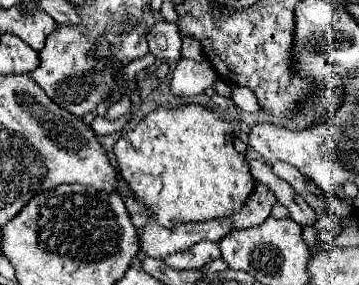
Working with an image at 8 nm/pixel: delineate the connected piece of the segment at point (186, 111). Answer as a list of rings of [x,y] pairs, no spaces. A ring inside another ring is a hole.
[[[182,105],[182,107],[176,107],[176,109],[158,107],[156,111],[152,111],[150,115],[146,115],[146,119],[142,119],[130,133],[122,135],[122,137],[116,141],[116,145],[114,145],[114,155],[116,155],[116,161],[118,161],[118,167],[120,167],[120,175],[122,175],[122,179],[128,183],[132,197],[134,197],[136,201],[144,203],[146,209],[156,217],[156,221],[158,221],[162,227],[168,227],[168,229],[172,229],[176,223],[198,223],[198,221],[222,219],[222,217],[234,215],[234,213],[238,213],[238,209],[242,209],[242,205],[246,203],[246,197],[250,197],[250,193],[254,191],[254,179],[252,179],[252,173],[250,173],[250,165],[248,165],[246,157],[240,155],[240,153],[234,149],[234,137],[232,137],[232,127],[230,127],[230,123],[224,121],[218,111],[208,109],[208,107],[202,107],[202,105]]]

